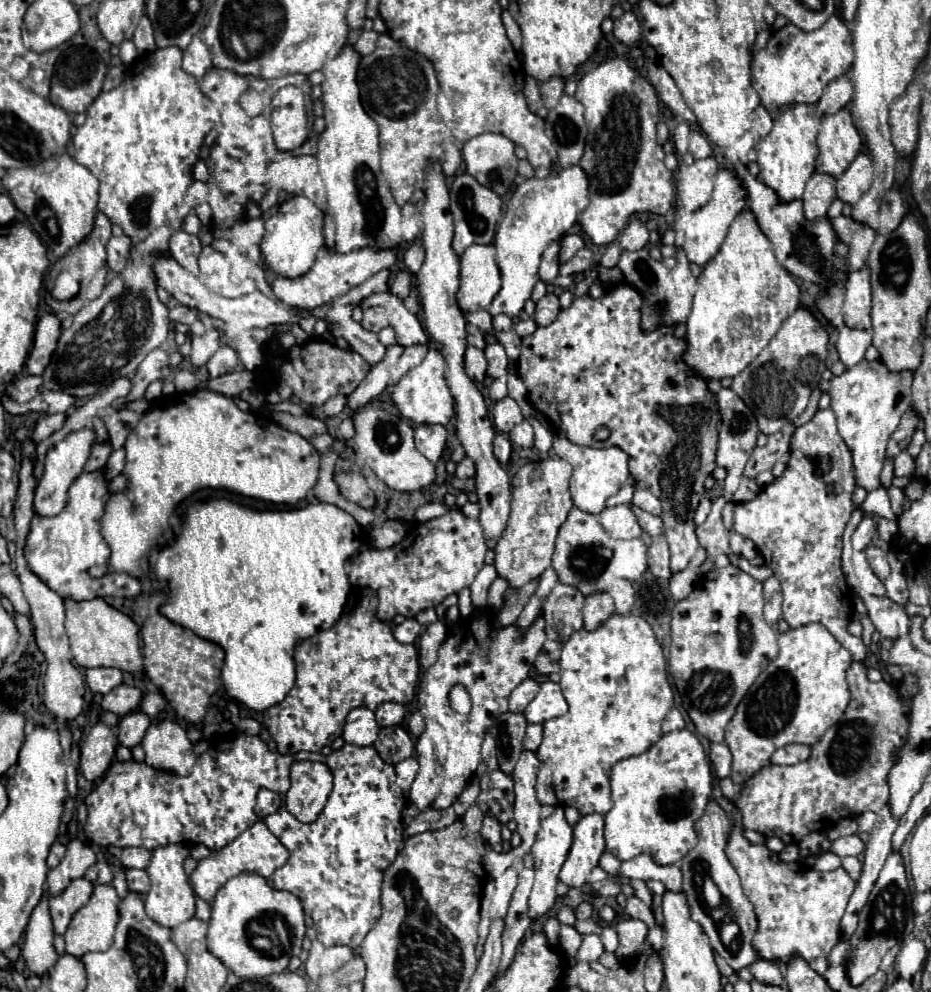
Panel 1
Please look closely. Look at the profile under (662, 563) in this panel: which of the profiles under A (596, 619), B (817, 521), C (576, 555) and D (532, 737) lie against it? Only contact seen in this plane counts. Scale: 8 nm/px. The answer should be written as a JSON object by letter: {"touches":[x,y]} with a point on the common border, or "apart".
{"A":"apart","B":"apart","C":{"touches":[646,555]},"D":"apart"}

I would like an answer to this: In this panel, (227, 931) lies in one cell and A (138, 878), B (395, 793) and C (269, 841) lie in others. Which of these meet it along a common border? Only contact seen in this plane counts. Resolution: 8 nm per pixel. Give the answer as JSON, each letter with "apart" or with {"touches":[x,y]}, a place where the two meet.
{"A":"apart","B":{"touches":[290,892]},"C":{"touches":[237,875]}}

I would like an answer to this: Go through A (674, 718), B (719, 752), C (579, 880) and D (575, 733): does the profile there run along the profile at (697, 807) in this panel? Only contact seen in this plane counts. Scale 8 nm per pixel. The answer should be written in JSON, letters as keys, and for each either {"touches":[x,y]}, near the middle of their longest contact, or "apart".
{"A":{"touches":[673,730]},"B":{"touches":[710,764]},"C":{"touches":[602,832]},"D":{"touches":[624,759]}}

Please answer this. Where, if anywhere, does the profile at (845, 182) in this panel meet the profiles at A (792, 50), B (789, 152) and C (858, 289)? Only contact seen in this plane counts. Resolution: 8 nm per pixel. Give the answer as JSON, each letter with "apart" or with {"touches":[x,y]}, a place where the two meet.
{"A":"apart","B":"apart","C":"apart"}

